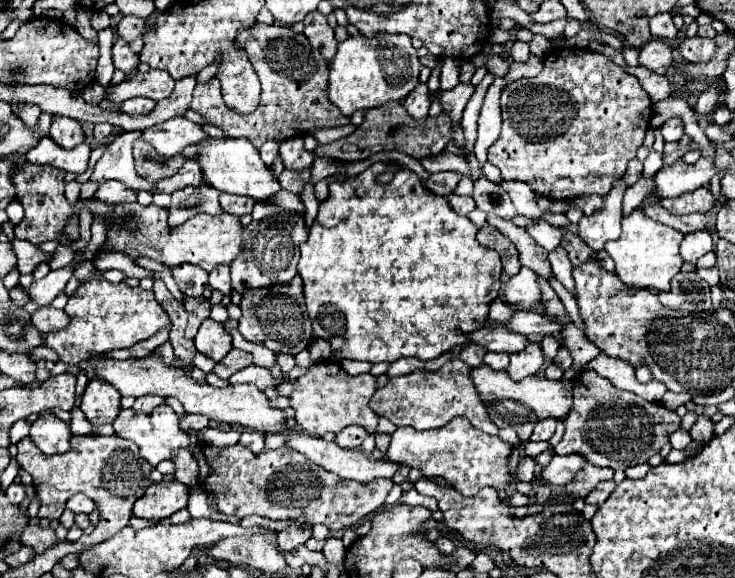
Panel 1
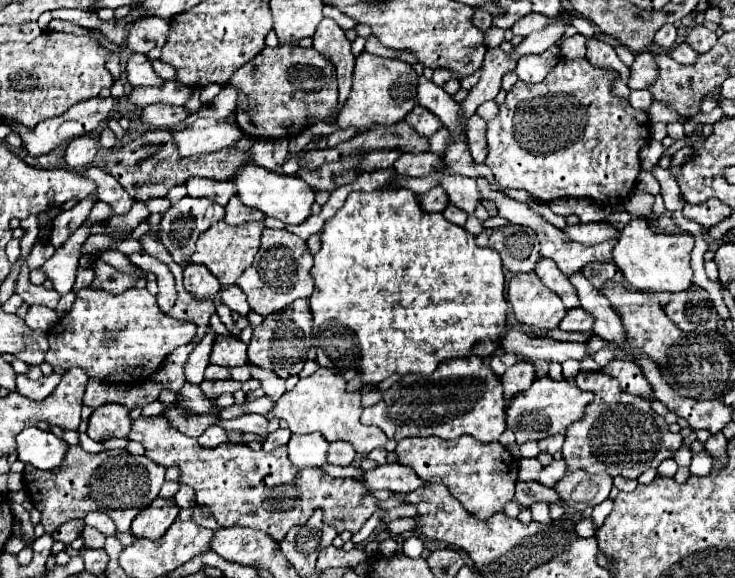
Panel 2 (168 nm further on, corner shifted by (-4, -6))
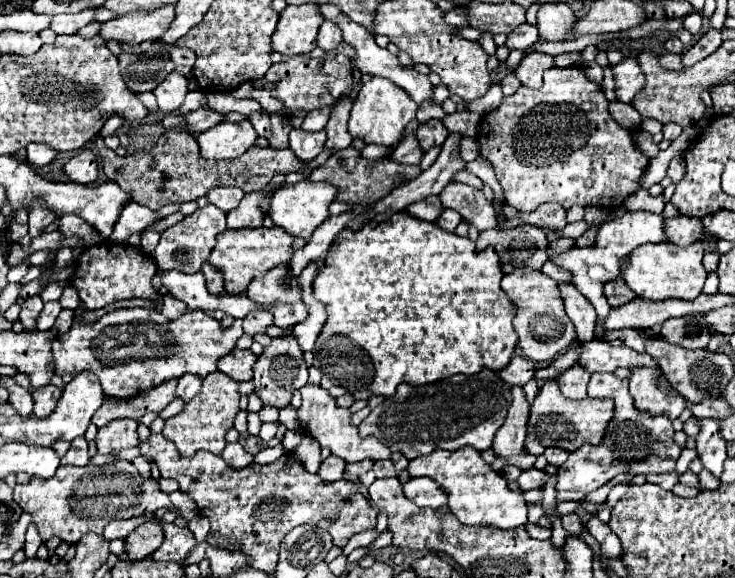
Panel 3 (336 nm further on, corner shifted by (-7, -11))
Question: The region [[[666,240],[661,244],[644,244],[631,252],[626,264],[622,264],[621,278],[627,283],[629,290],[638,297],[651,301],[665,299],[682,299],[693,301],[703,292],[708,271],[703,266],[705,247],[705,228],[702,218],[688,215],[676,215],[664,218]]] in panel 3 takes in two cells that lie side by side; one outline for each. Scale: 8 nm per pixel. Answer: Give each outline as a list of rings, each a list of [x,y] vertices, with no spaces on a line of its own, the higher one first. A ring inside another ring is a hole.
[[[676,215],[664,218],[666,242],[686,247],[691,243],[703,242],[705,239],[705,228],[702,226],[702,218],[688,215]]]
[[[666,241],[661,244],[644,244],[631,252],[626,264],[622,264],[621,278],[627,283],[629,290],[638,297],[651,301],[665,299],[682,299],[693,301],[703,292],[708,277],[708,271],[703,266],[703,256],[708,249],[704,242],[695,242],[680,247]]]

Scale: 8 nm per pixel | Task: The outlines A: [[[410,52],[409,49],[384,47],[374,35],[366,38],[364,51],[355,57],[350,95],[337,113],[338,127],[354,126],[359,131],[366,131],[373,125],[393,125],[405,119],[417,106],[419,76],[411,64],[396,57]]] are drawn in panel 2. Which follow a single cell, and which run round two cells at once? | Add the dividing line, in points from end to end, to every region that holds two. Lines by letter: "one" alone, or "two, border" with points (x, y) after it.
A: two, border (364, 51), (380, 55), (395, 58)

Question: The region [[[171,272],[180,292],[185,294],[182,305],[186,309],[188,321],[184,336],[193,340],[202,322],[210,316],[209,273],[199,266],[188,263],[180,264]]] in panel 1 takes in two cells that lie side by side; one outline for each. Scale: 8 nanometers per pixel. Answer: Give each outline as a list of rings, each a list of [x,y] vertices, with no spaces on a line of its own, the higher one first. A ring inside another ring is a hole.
[[[180,264],[171,272],[180,292],[185,296],[201,298],[205,289],[209,287],[209,273],[194,264]]]
[[[207,288],[201,298],[184,295],[182,305],[184,305],[188,316],[187,326],[184,332],[186,339],[193,340],[202,322],[206,318],[209,318],[211,311],[211,303],[209,302],[210,293],[211,289]]]

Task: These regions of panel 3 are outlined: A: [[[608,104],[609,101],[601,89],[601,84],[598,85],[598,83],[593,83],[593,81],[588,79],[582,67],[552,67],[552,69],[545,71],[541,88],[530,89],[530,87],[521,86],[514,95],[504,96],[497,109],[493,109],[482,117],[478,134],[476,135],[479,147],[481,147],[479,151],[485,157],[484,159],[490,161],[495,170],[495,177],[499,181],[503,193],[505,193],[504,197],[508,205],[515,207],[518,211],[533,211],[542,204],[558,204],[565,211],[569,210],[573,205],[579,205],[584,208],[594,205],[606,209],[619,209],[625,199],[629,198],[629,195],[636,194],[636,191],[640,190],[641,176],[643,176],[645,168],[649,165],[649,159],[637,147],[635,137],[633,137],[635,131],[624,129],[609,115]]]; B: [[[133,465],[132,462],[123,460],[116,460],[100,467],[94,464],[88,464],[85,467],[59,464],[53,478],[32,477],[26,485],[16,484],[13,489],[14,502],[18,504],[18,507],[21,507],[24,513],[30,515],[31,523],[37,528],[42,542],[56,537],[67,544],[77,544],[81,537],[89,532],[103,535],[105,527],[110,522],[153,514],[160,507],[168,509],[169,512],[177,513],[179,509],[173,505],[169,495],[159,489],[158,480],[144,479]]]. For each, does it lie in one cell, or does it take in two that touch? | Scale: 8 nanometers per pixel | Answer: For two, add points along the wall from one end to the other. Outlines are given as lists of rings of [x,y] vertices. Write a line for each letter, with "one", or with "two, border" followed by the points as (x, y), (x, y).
A: one
B: one

